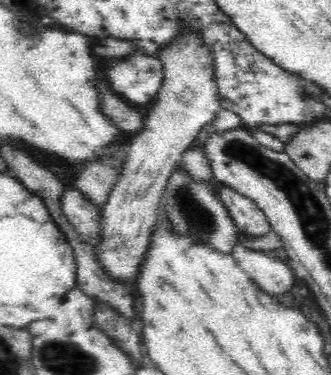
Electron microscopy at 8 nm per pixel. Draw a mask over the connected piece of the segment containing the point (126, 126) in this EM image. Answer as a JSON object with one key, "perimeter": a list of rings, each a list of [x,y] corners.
{"perimeter":[[[100,90],[100,111],[125,134],[132,136],[142,128],[142,116],[128,108],[112,90]]]}

